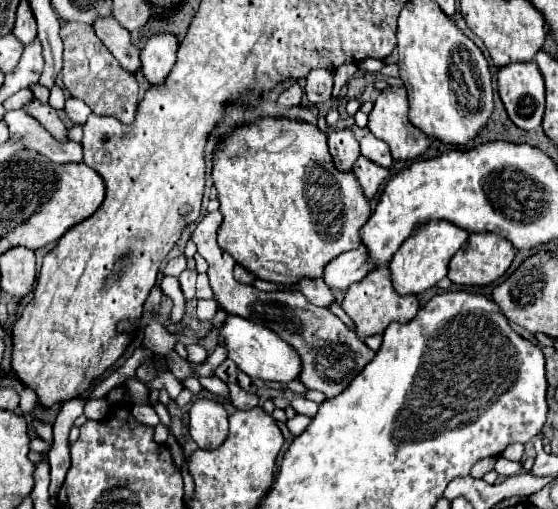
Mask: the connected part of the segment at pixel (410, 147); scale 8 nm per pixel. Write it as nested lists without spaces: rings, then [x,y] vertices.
[[[386,87],[374,101],[374,109],[368,115],[368,129],[382,141],[386,141],[386,145],[390,147],[390,153],[394,159],[416,159],[420,157],[428,147],[430,147],[430,139],[424,137],[424,133],[420,133],[420,129],[416,129],[410,121],[408,121],[408,99],[406,99],[406,89],[404,87]]]

